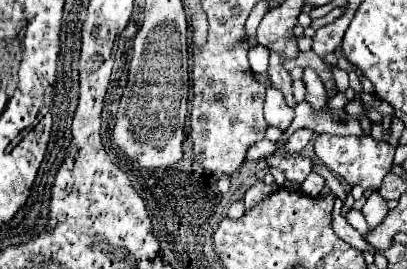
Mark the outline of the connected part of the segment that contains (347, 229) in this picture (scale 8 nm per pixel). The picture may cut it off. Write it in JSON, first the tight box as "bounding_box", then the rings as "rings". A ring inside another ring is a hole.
{"bounding_box":[332,197,376,253],"rings":[[[336,197],[334,202],[334,223],[332,223],[332,227],[334,227],[334,231],[336,231],[336,235],[342,239],[342,241],[346,241],[350,247],[354,247],[354,249],[358,249],[358,251],[370,251],[370,253],[376,253],[376,249],[340,215],[340,207],[342,207],[342,201],[340,198]]]}

